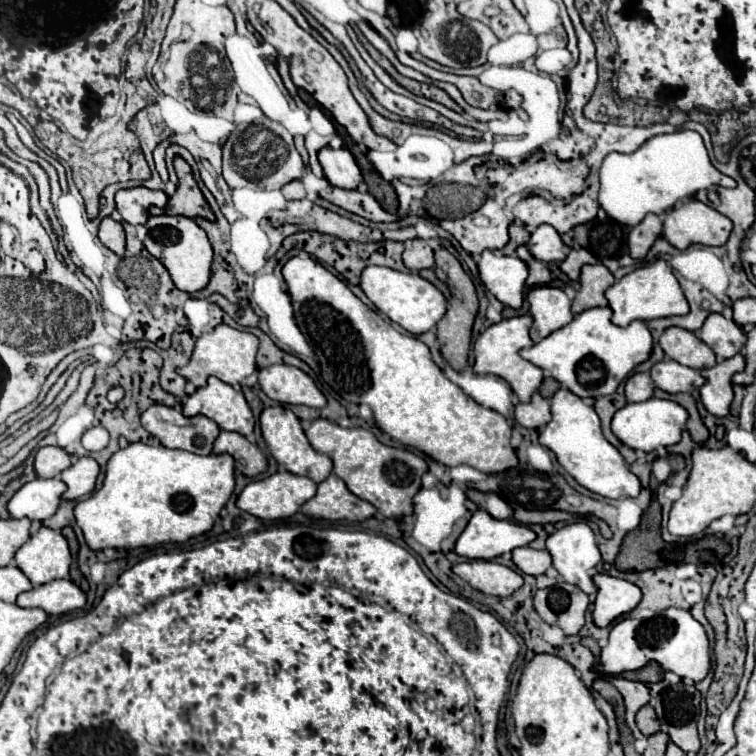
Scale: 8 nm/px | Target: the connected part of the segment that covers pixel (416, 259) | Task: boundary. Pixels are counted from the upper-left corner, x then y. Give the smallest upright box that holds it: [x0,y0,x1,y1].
[402,239,434,271]

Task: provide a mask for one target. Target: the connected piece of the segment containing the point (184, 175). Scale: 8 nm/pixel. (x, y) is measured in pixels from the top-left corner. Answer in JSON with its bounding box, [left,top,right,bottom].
[164,157,214,217]

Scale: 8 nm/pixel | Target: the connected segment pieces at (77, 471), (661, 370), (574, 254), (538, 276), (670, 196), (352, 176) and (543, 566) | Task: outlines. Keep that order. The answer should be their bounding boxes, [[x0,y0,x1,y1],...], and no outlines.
[[60,457,98,499],[650,359,704,393],[560,247,596,279],[516,245,550,287],[600,131,734,225],[318,147,362,189],[512,547,552,575]]

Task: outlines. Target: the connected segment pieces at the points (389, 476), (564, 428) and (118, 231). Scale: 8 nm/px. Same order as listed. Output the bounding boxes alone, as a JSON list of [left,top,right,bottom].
[[306,419,428,519],[540,389,642,499],[98,217,126,255]]

